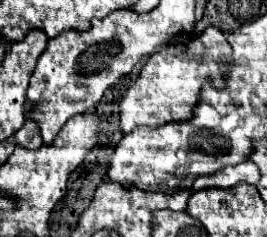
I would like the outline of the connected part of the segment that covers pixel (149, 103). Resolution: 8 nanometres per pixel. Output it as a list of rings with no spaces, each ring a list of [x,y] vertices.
[[[208,26],[188,44],[172,44],[154,52],[142,68],[138,80],[128,88],[120,102],[120,126],[128,134],[138,126],[162,126],[172,120],[190,120],[198,104],[202,88],[210,82],[222,90],[226,86],[226,70],[232,66],[232,50],[226,36]]]

